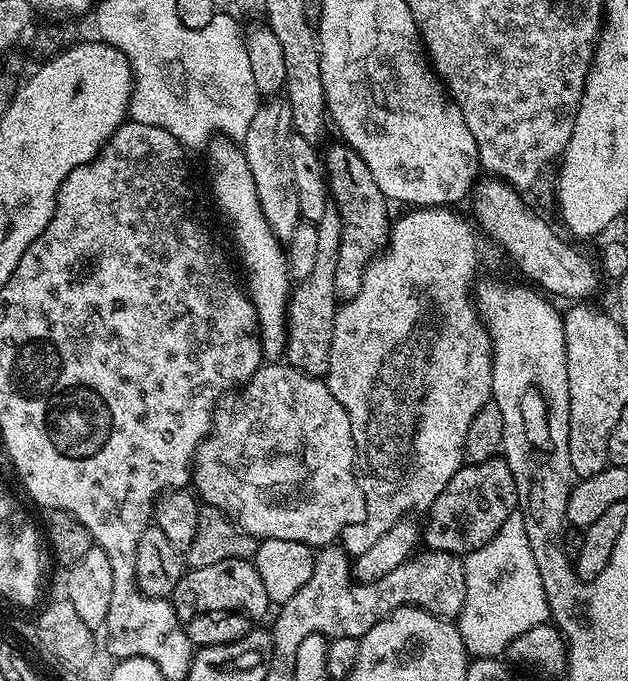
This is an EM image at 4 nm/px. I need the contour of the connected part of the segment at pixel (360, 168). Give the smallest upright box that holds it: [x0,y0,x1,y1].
[323,142,392,301]

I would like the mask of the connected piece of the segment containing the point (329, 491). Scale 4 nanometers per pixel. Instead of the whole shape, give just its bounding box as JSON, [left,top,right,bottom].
[214,362,367,546]

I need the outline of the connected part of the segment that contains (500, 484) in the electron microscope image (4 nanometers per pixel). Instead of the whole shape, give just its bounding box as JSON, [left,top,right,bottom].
[422,458,518,558]

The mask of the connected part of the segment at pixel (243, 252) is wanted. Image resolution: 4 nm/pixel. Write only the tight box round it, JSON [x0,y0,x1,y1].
[210,138,290,358]

